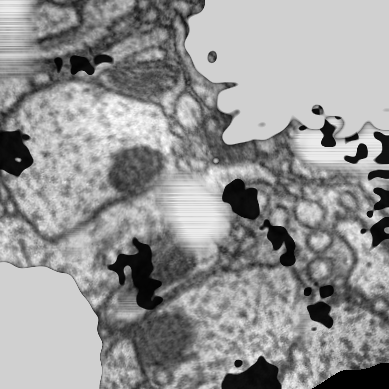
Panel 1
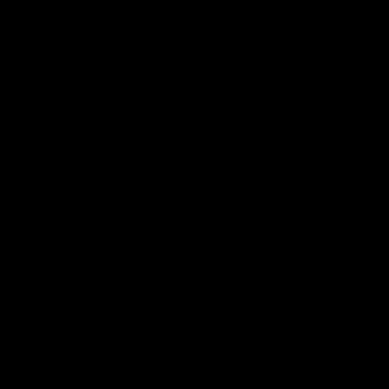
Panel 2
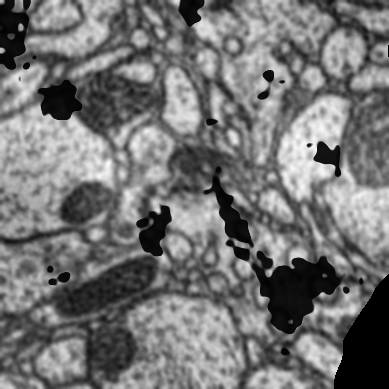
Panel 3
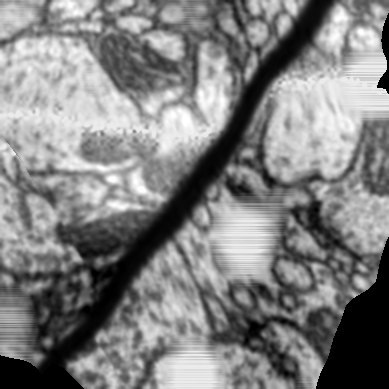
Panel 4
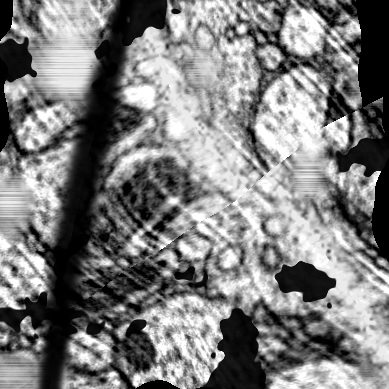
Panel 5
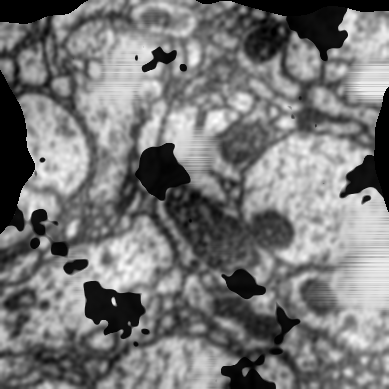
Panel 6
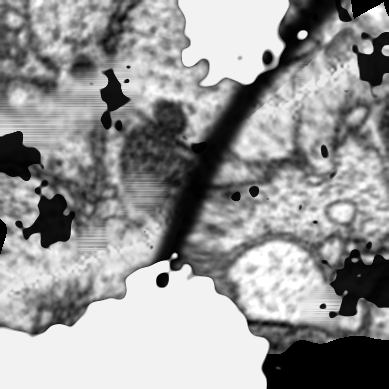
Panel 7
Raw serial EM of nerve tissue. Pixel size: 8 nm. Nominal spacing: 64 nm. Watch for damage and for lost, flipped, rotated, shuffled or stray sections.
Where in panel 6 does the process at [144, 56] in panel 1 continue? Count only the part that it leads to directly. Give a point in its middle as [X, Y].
[217, 120]

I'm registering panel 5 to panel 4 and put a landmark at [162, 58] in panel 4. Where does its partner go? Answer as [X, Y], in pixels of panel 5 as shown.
[137, 104]

